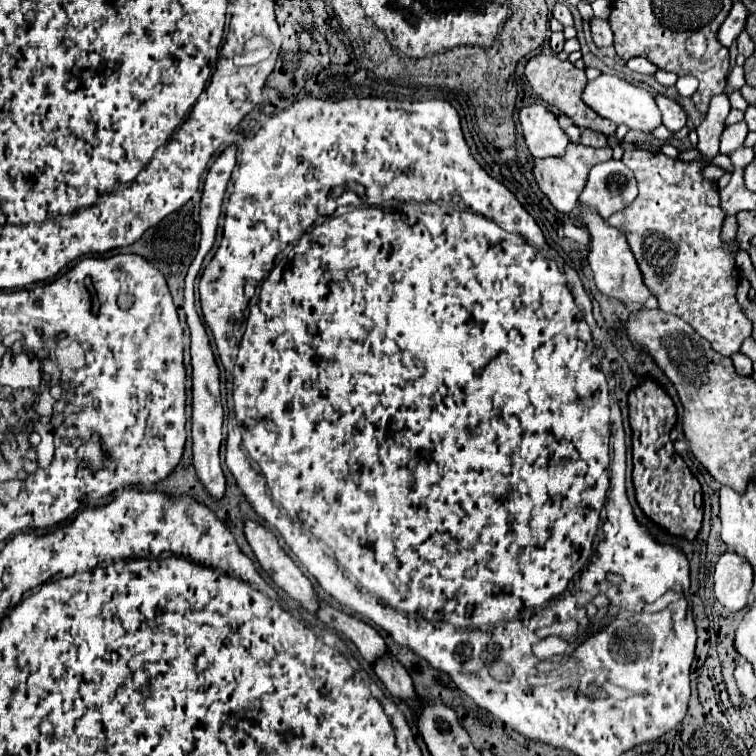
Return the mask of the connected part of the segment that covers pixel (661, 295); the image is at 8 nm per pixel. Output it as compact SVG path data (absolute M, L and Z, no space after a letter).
M725 94L711 98L709 112L697 128L697 149L703 154L703 162L677 162L645 148L625 152L623 162L637 178L639 196L607 220L627 236L645 284L657 292L659 308L683 318L723 356L739 352L743 340L753 330L753 324L735 300L739 270L719 238L725 212L719 206L717 188L701 176L701 168L719 154L719 138L725 130L729 110L731 106Z

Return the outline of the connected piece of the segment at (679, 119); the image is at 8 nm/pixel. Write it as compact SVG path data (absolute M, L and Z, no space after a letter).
M655 96L655 100L657 100L657 106L663 114L663 124L673 132L681 130L687 122L685 110L673 98L667 98L667 96Z

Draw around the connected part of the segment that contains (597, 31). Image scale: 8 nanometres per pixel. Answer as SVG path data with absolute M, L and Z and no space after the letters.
M593 18L591 20L591 34L593 34L593 42L603 48L603 46L613 46L613 32L607 20L599 20Z

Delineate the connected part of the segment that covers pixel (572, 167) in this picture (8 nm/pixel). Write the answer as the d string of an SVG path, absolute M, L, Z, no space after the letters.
M569 142L565 156L535 160L535 166L533 166L535 182L539 184L543 194L551 200L551 204L559 212L571 212L577 206L577 200L579 200L579 194L583 192L583 186L587 184L587 174L591 170L591 166L595 166L599 162L607 162L611 158L613 158L613 150L609 146L605 146L605 148L591 148L591 146L585 146L581 142L579 144Z

